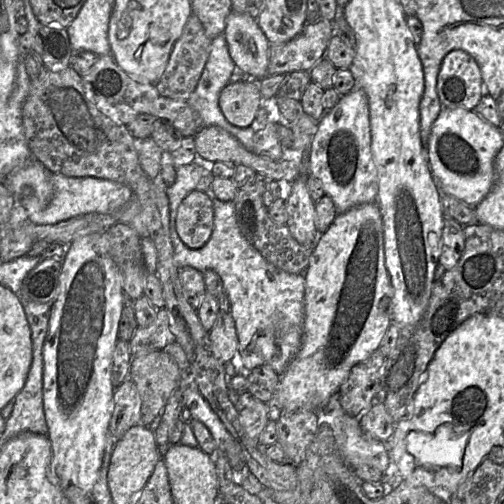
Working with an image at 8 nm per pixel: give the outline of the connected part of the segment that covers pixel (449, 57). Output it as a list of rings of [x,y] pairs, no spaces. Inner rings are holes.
[[[461,49],[446,54],[437,77],[437,94],[443,108],[475,111],[484,90],[480,68],[470,54]]]

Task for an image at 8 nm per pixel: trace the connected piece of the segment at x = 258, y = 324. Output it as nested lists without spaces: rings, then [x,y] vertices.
[[[197,159],[176,167],[175,182],[165,190],[169,199],[174,262],[179,268],[190,266],[201,273],[212,269],[221,277],[224,292],[230,301],[229,312],[235,321],[240,369],[249,372],[257,366],[268,365],[282,375],[302,344],[305,277],[303,274],[285,272],[269,263],[241,233],[236,221],[234,200],[224,202],[212,193],[214,224],[209,240],[198,249],[191,249],[181,241],[175,222],[178,207],[191,191],[210,191],[213,175],[209,165]]]

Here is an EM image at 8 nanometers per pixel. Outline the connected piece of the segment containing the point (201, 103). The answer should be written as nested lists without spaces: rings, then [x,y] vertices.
[[[219,34],[212,39],[207,62],[204,66],[199,81],[186,100],[188,104],[198,113],[203,126],[218,126],[234,136],[248,151],[253,151],[254,134],[257,125],[249,127],[236,127],[229,123],[219,107],[219,95],[221,90],[230,82],[230,78],[235,71],[235,64],[229,54],[227,42],[224,34]]]

